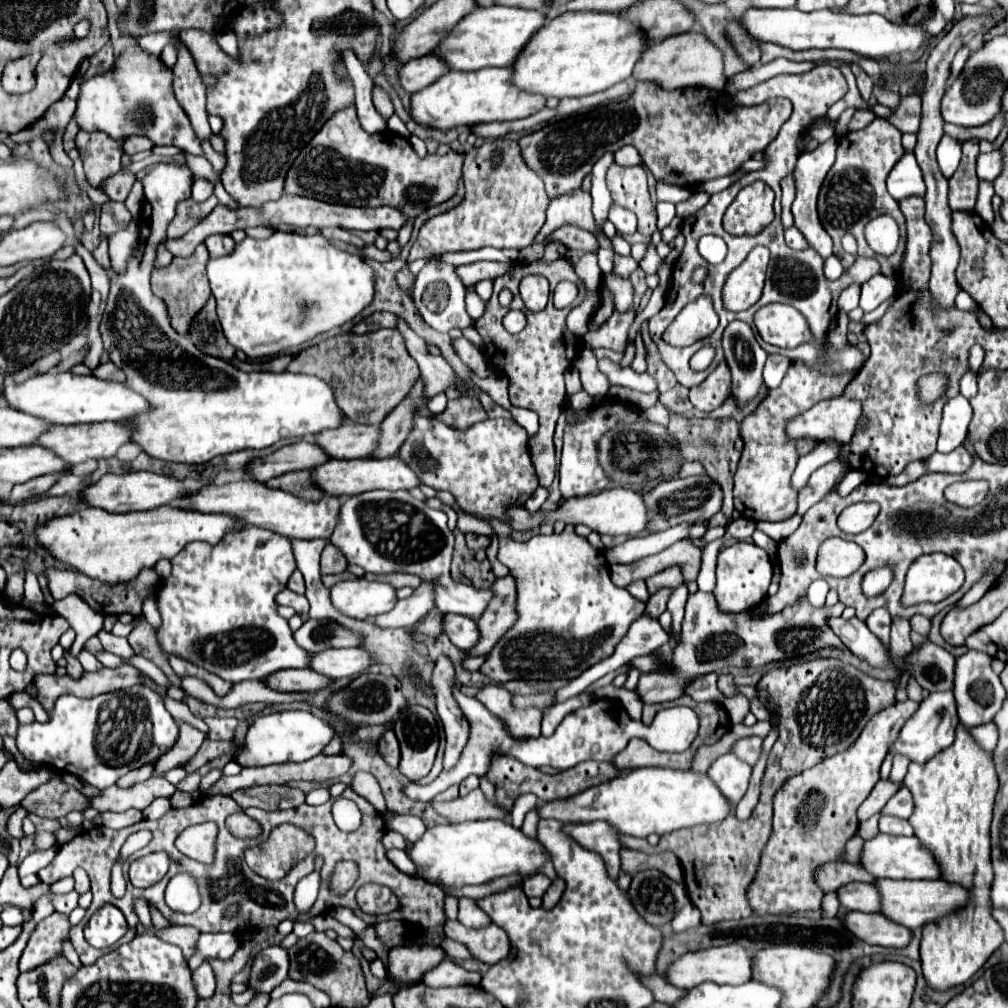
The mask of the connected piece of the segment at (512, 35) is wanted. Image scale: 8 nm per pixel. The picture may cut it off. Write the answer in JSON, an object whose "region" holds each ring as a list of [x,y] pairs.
{"region":[[[512,6],[476,8],[446,36],[436,48],[436,54],[450,64],[452,70],[480,70],[488,66],[512,66],[518,54],[526,48],[532,34],[546,24],[546,14],[540,10],[524,10]]]}

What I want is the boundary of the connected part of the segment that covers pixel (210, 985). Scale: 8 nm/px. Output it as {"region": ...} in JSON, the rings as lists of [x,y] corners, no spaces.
{"region":[[[204,962],[202,966],[198,966],[194,970],[194,984],[196,984],[196,990],[198,990],[200,998],[212,998],[214,996],[216,976],[214,976],[214,970],[208,962]]]}

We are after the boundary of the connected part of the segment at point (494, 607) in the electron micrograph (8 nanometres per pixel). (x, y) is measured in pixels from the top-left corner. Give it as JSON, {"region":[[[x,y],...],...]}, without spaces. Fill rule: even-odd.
{"region":[[[511,575],[497,578],[492,584],[492,589],[494,600],[492,600],[488,612],[484,612],[484,616],[480,616],[480,620],[478,620],[480,644],[476,644],[476,648],[470,652],[470,656],[488,654],[492,650],[492,646],[518,620],[518,612],[516,612],[516,596],[518,596],[516,594],[516,580]]]}

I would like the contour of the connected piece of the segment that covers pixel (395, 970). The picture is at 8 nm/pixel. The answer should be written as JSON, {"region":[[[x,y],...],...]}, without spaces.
{"region":[[[400,945],[390,950],[390,976],[398,982],[416,982],[434,969],[444,958],[441,947],[430,945]]]}

